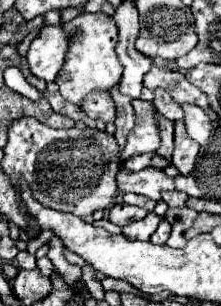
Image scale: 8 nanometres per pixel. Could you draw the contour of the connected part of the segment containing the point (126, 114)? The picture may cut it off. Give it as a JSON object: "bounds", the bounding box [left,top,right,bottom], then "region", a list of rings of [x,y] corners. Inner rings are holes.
{"bounds":[110,89,136,151],"region":[[[112,89],[110,95],[112,95],[112,99],[114,99],[116,107],[118,107],[116,121],[114,121],[114,125],[116,125],[114,137],[116,137],[116,141],[118,141],[118,151],[124,151],[126,139],[128,139],[132,127],[134,127],[134,121],[136,121],[134,109],[132,109],[132,105],[130,105],[132,99],[130,99],[130,97],[124,97],[124,95],[120,95],[120,93],[116,93],[116,89]]]}

